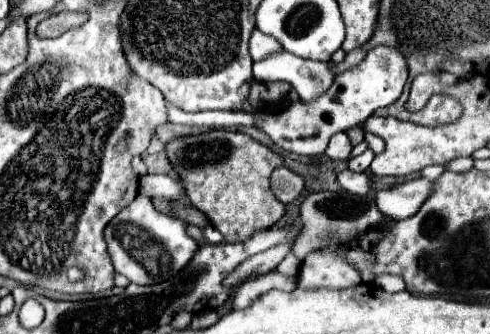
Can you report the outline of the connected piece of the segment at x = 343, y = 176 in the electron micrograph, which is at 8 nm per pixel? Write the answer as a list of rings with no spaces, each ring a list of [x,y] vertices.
[[[350,169],[338,175],[338,183],[344,191],[352,195],[368,195],[372,191],[372,175],[370,173],[354,173]]]

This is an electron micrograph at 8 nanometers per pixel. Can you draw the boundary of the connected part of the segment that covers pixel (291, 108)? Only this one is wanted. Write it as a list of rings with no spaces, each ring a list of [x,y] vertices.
[[[378,45],[366,53],[366,57],[352,69],[346,69],[334,77],[334,83],[314,101],[296,101],[280,111],[256,111],[256,127],[262,129],[274,145],[282,151],[318,157],[324,155],[328,141],[334,133],[348,131],[350,127],[362,125],[378,107],[394,103],[408,79],[406,57],[396,47]]]

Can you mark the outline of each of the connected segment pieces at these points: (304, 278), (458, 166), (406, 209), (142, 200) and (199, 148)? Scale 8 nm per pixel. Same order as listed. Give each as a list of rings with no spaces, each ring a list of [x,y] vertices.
[[[318,249],[306,255],[298,275],[298,287],[314,289],[314,287],[330,287],[344,289],[360,285],[360,275],[356,267],[350,267],[342,255],[330,249]]]
[[[460,157],[456,161],[450,161],[450,165],[446,165],[446,169],[458,171],[458,173],[464,173],[464,171],[468,171],[472,167],[474,167],[474,159],[472,157]]]
[[[414,179],[406,181],[402,185],[396,185],[392,189],[380,191],[376,195],[376,205],[382,213],[386,213],[392,219],[406,219],[422,207],[426,201],[426,195],[430,195],[430,187],[434,187],[434,181],[430,179]]]
[[[138,195],[106,225],[104,239],[116,273],[128,277],[130,283],[136,285],[154,285],[174,277],[190,263],[200,247],[198,241],[186,233],[186,223],[182,219],[158,211],[146,195]]]
[[[216,129],[178,137],[166,143],[166,157],[178,169],[190,203],[210,219],[226,243],[242,243],[252,233],[276,225],[286,213],[284,203],[270,191],[270,175],[284,165],[284,159],[250,135]]]

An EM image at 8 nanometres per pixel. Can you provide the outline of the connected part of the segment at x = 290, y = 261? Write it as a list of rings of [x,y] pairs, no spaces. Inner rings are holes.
[[[288,253],[278,265],[278,271],[284,275],[298,275],[298,267],[300,267],[300,259],[294,253]]]

